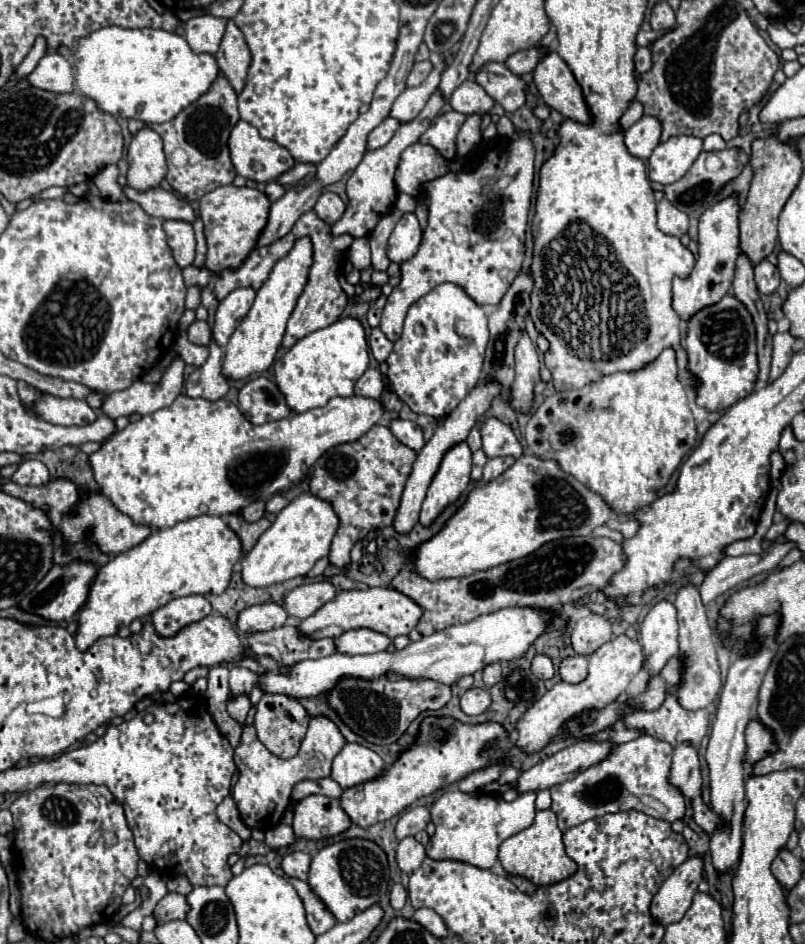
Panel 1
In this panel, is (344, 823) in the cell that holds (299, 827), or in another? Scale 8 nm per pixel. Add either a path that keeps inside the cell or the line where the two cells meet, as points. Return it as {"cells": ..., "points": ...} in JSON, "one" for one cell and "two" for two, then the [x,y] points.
{"cells":"one","points":[[308,815]]}

